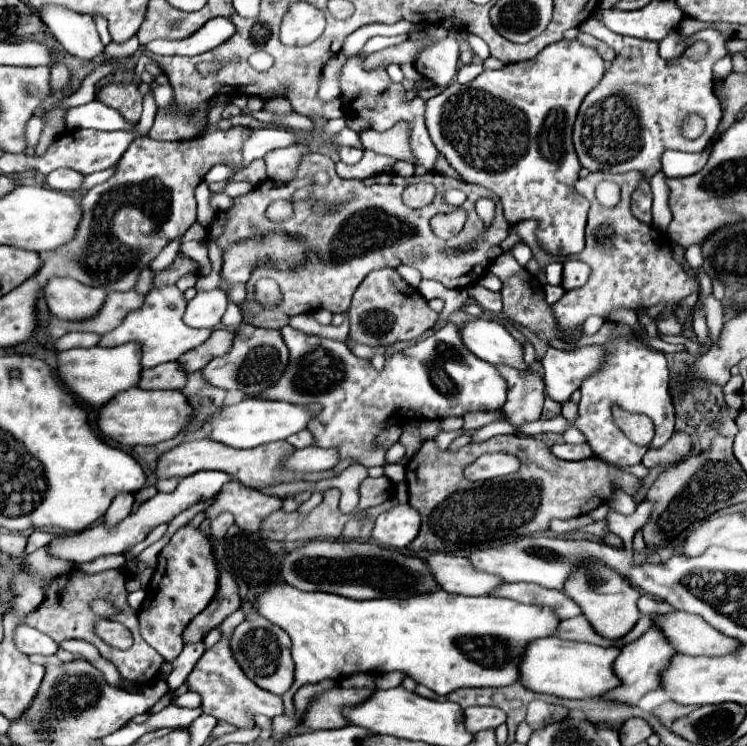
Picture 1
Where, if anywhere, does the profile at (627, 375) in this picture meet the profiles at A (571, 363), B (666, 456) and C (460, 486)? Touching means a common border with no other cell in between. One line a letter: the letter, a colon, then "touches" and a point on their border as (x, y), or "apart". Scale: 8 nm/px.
A: touches (598, 369)
B: touches (656, 447)
C: touches (601, 459)

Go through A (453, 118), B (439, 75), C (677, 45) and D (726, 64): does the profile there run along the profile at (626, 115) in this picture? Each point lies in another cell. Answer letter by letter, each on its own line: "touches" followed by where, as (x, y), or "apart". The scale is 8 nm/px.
A: touches (576, 117)
B: apart
C: touches (662, 55)
D: touches (712, 67)

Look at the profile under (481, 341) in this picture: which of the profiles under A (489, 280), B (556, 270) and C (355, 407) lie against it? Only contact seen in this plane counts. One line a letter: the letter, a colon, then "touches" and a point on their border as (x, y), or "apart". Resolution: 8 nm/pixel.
A: apart
B: apart
C: touches (473, 352)

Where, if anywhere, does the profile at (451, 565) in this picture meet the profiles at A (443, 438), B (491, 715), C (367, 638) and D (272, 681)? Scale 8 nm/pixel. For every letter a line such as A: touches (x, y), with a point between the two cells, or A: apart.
A: apart
B: apart
C: touches (463, 594)
D: apart

